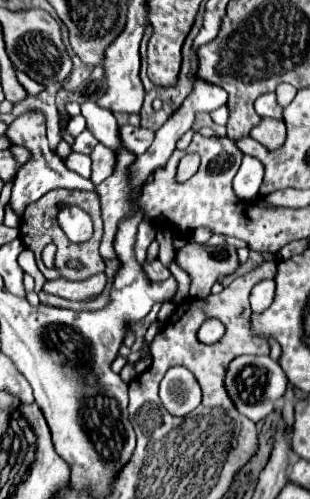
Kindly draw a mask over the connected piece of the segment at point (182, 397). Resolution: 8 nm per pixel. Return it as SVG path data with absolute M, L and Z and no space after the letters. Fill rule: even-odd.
M172 366L166 376L164 376L164 386L170 388L176 384L176 396L160 396L164 408L172 414L172 416L186 416L188 412L192 412L200 400L202 400L202 392L200 386L194 378L194 374L184 368L184 366Z

